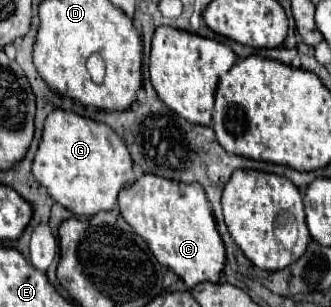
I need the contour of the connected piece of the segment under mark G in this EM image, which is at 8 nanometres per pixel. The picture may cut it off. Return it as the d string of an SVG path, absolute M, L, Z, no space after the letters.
M54 109L46 117L32 173L56 203L62 203L76 215L110 211L120 189L136 181L126 143L108 125L66 109Z

